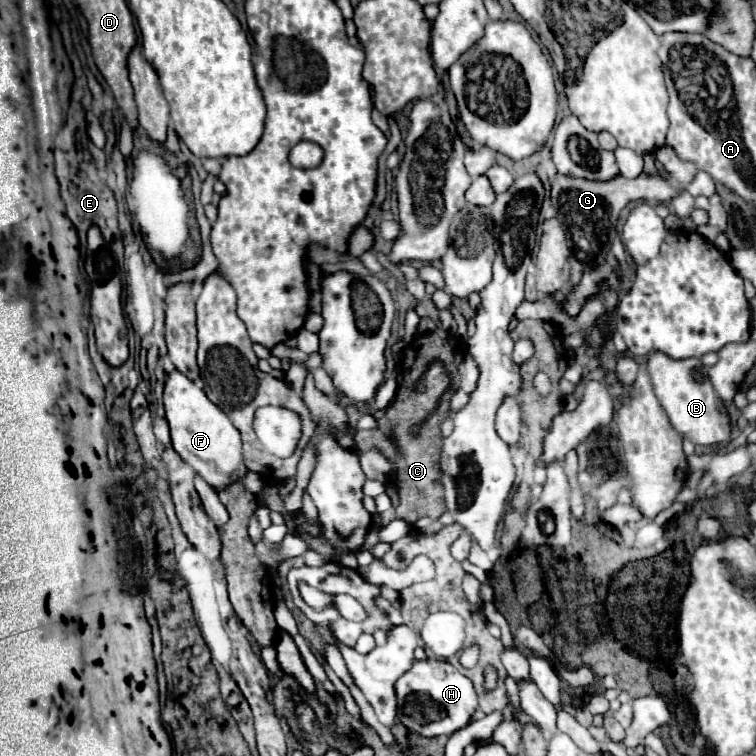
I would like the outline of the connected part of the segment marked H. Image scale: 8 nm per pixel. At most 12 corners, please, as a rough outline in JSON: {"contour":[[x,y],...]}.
{"contour":[[415,660],[395,682],[401,722],[451,736],[477,710],[467,676]]}

